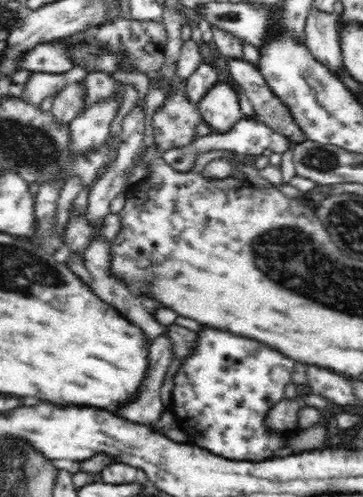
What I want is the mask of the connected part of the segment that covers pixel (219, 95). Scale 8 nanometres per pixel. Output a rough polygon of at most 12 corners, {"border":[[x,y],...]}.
{"border":[[217,81],[197,104],[220,133],[241,119],[237,90]]}

